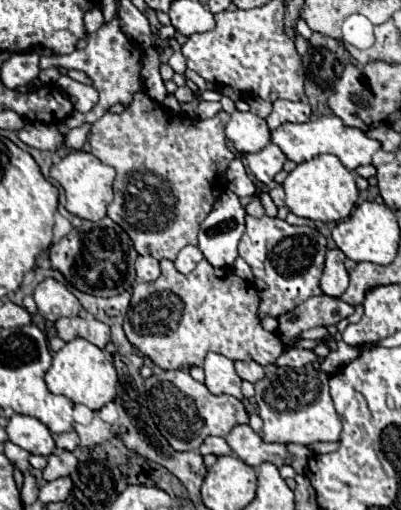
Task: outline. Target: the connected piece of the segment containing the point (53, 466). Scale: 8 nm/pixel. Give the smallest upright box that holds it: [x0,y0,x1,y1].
[42,451,78,481]

